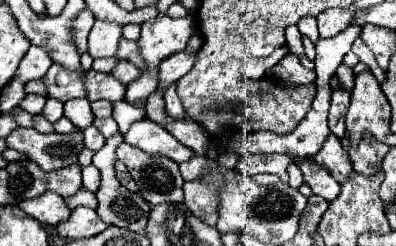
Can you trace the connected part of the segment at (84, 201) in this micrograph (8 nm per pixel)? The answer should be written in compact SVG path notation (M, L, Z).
M79 190L75 196L69 196L65 200L65 204L69 206L69 210L75 210L77 206L89 206L89 208L97 208L97 198L93 192L87 190Z

